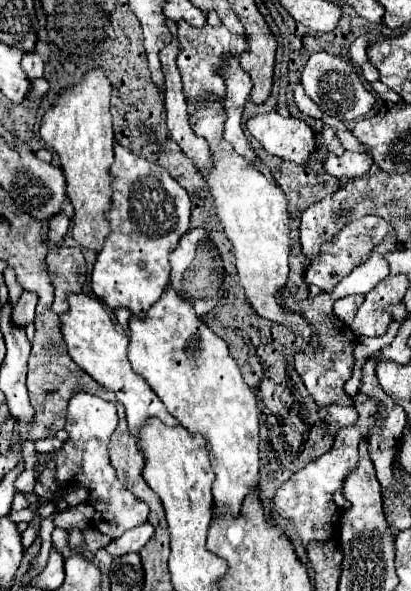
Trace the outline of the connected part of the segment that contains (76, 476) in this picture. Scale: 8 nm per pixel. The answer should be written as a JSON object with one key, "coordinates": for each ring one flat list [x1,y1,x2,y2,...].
{"coordinates":[[77,392,75,396,71,396,67,408,65,430,69,432,69,440,63,444,61,450,49,454,53,456,53,460,57,460,57,480,65,484,81,482,91,490,89,504,95,508,93,526,99,532,107,534,109,538,117,538,125,530,143,524,149,516,149,506,145,506,145,502,141,502,133,492,129,492,119,482,115,470,109,464,107,444,115,426,117,426,117,410,111,402,105,402,103,398,87,392]]}

